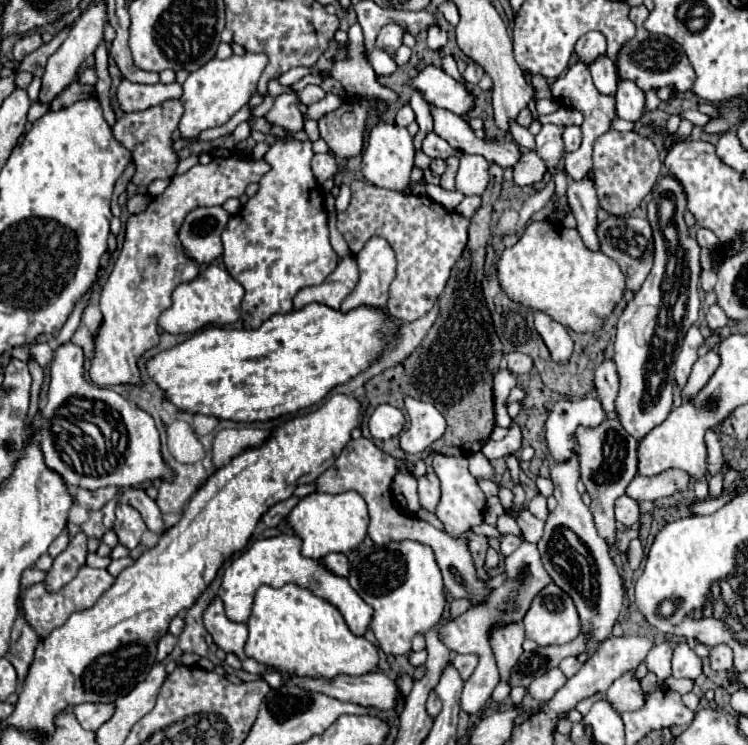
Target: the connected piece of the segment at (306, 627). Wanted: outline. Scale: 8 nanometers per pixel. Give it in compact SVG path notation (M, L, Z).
M286 584L282 588L260 586L248 618L248 632L246 654L278 668L286 680L290 678L286 672L298 672L298 676L326 676L326 680L338 674L362 676L372 672L378 664L378 648L366 638L354 636L336 606L298 584Z

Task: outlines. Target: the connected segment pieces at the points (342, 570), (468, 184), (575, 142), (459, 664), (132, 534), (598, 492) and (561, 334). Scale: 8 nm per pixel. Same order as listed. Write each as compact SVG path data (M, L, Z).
M328 554L322 558L322 564L336 576L348 576L348 558L344 554Z
M462 154L456 174L456 190L460 190L464 196L482 194L490 180L488 168L489 164L484 156Z
M566 126L566 128L564 128L564 148L566 148L566 152L578 150L580 142L582 142L582 132L580 132L580 128L578 128L578 126Z
M456 654L456 656L452 658L452 664L458 668L460 676L462 676L464 680L468 680L468 678L472 676L474 668L478 666L478 654Z
M118 504L114 530L118 534L118 540L132 550L140 544L140 538L146 532L146 524L136 508L126 506L126 504Z
M612 418L604 420L600 426L586 428L578 426L576 430L576 452L580 462L580 478L586 486L586 492L590 494L590 512L594 516L596 530L600 538L610 546L616 542L616 520L614 520L614 502L620 498L626 490L626 484L636 476L636 446L638 440L630 436L622 424Z
M544 312L534 314L534 324L536 324L536 332L542 336L546 348L550 350L552 362L566 364L574 350L574 342L568 330L562 324L550 320L550 316L546 316Z

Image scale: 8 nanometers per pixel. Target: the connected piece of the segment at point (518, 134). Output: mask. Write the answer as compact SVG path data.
M510 120L510 134L514 136L514 140L516 140L520 146L524 146L524 148L528 148L528 150L535 150L535 137L530 135L530 132L528 132L524 126L520 126L516 120Z

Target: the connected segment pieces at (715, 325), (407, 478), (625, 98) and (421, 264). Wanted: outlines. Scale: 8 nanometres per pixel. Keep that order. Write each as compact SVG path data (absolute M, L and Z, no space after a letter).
M714 304L714 306L710 306L708 312L706 312L706 320L708 320L708 328L710 328L710 330L720 330L720 328L726 326L728 316L722 312L722 308L720 308L718 304Z
M398 474L394 478L392 490L396 494L404 494L404 498L408 501L408 509L410 512L417 513L421 508L419 503L418 492L416 492L416 478L412 474Z
M618 80L616 114L628 122L638 122L644 114L644 92L632 80Z
M364 180L352 182L350 190L350 206L338 214L338 230L348 242L350 252L356 256L372 236L384 238L398 258L398 276L390 292L390 314L404 322L422 318L436 304L452 266L466 248L470 220L454 210L446 210L428 196L376 188Z

